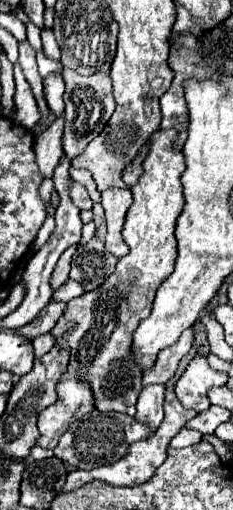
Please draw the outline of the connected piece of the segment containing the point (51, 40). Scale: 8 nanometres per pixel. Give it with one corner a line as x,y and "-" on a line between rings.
45,28
45,30
41,32
41,40
43,40
43,52
45,52
45,56
51,58
51,60
61,60
59,46
57,46
55,36
53,36
53,32
51,32
49,28

